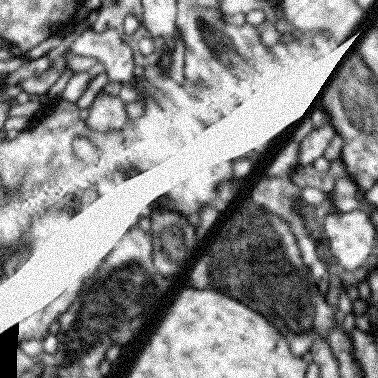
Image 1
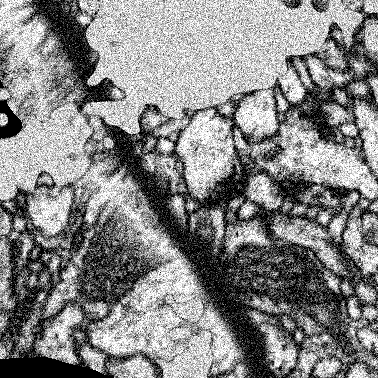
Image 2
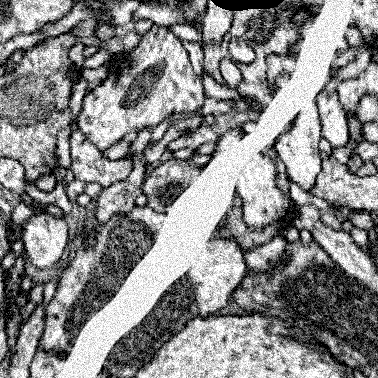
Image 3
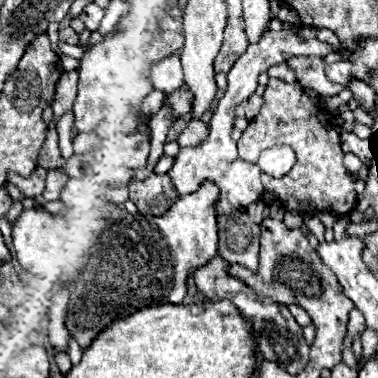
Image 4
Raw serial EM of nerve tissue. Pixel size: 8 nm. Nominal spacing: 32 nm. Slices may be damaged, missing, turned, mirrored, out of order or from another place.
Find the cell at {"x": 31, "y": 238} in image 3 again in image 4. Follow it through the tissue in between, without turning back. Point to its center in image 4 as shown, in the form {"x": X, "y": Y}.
{"x": 36, "y": 232}

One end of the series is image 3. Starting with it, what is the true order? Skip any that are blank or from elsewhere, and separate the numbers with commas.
3, 2, 1, 4

